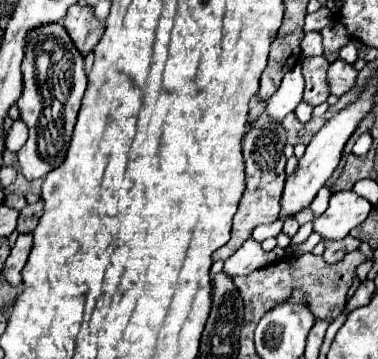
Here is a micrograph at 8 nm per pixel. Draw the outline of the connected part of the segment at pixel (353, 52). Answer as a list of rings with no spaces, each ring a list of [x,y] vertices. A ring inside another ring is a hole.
[[[351,40],[349,44],[345,44],[341,50],[339,50],[339,58],[341,60],[345,60],[345,62],[353,62],[353,60],[357,60],[357,42],[355,40]]]

